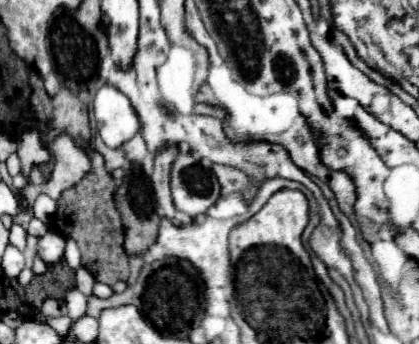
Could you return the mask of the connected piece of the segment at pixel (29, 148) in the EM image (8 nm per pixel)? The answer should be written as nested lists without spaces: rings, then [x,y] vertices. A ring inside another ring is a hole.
[[[36,130],[25,131],[17,144],[17,153],[23,163],[23,173],[29,173],[34,162],[49,162],[51,156],[46,146],[42,143],[39,133]]]

